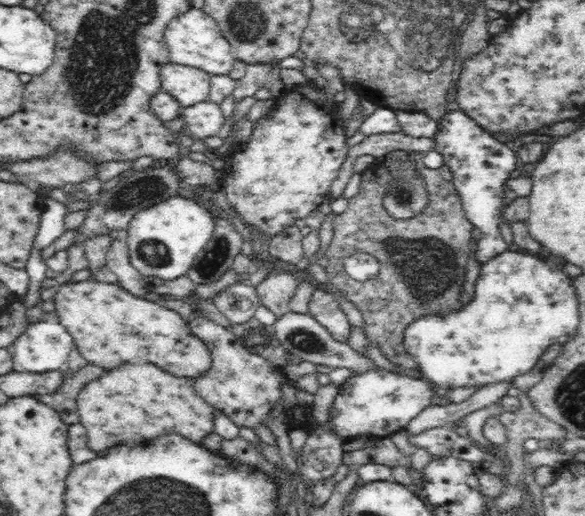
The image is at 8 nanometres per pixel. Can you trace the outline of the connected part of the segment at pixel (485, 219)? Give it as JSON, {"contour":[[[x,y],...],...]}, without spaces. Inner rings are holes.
{"contour":[[[460,109],[447,110],[440,117],[431,139],[434,142],[434,151],[442,154],[443,165],[451,171],[451,182],[462,204],[463,216],[478,231],[476,259],[479,263],[487,262],[509,247],[504,244],[500,235],[500,223],[507,206],[505,188],[508,186],[510,173],[516,169],[517,155]]]}

